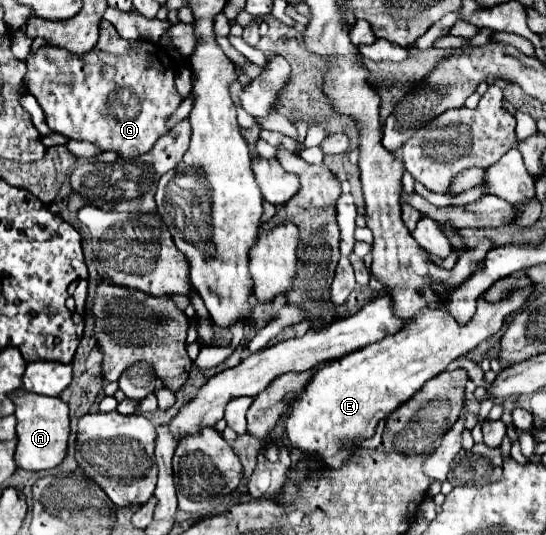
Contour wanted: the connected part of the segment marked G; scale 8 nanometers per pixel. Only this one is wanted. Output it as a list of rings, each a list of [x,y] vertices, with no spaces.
[[[101,19],[99,31],[99,41],[87,57],[75,57],[75,61],[71,61],[67,53],[63,53],[61,49],[49,49],[49,45],[43,45],[35,55],[29,55],[25,59],[27,75],[23,79],[23,87],[31,95],[35,95],[37,103],[45,111],[45,119],[51,131],[61,133],[67,139],[89,141],[101,151],[113,151],[123,159],[139,157],[147,153],[159,137],[169,133],[167,119],[183,101],[173,85],[177,67],[175,61],[165,55],[165,51],[157,43],[125,41],[105,19]]]

